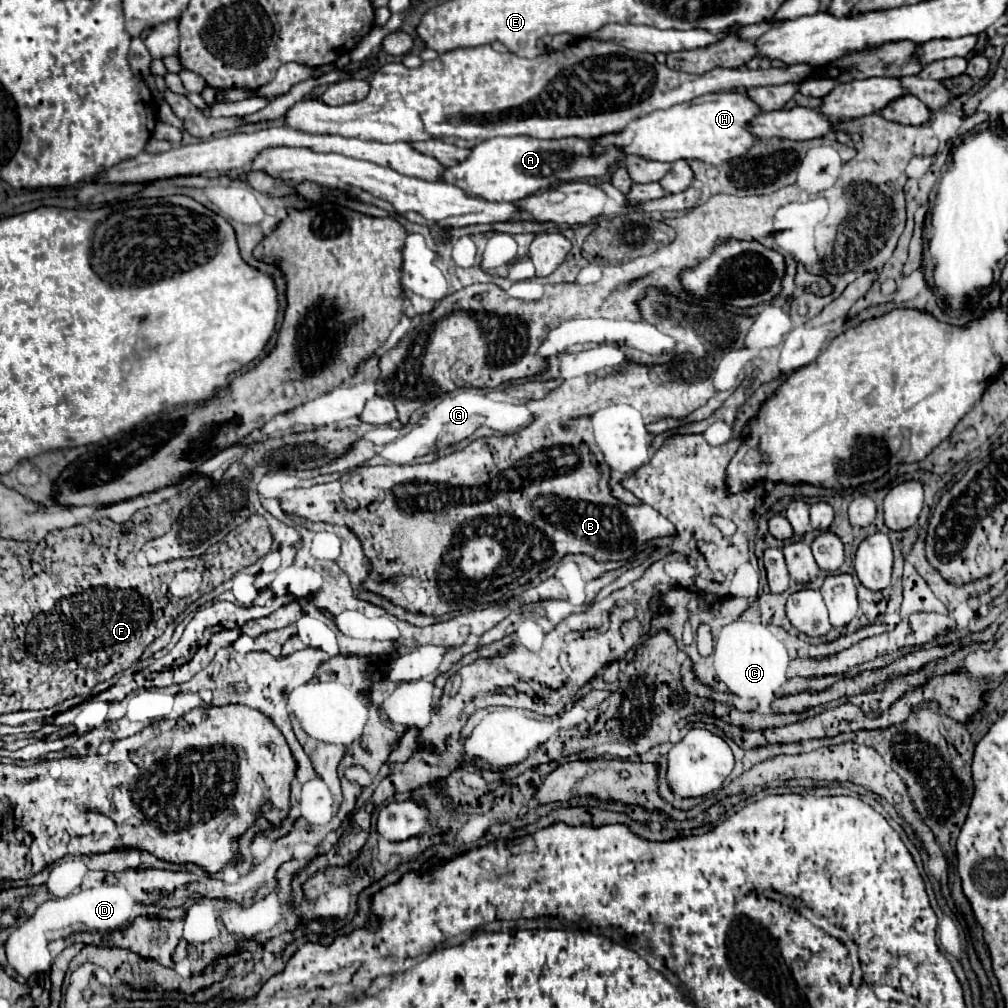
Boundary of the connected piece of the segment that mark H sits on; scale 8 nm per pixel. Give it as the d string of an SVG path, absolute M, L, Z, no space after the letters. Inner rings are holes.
M744 91L708 93L670 107L668 111L654 111L644 119L628 123L628 127L618 133L604 135L600 141L624 147L626 155L648 155L648 159L664 159L670 163L678 159L700 159L710 165L722 165L734 157L744 157L756 143L756 135L752 135L748 125L760 113L760 105Z

